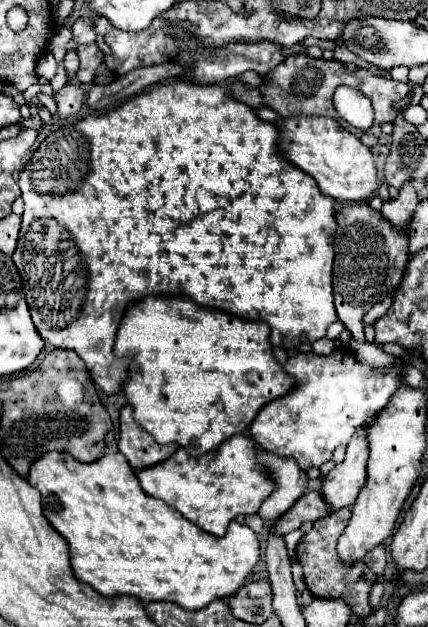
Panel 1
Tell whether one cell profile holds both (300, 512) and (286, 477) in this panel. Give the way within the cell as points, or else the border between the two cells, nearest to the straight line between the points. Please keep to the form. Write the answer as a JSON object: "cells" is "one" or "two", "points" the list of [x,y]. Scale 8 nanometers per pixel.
{"cells":"two","points":[[271,528],[274,526],[275,521],[283,513],[289,511],[308,491]]}

